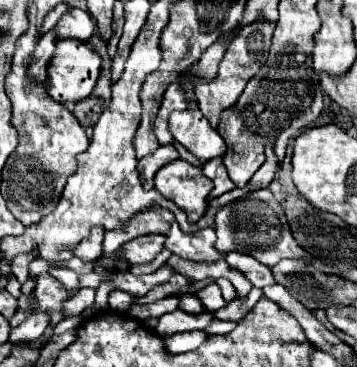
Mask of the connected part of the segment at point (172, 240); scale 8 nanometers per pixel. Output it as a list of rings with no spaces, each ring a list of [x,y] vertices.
[[[173,222],[167,232],[165,248],[181,258],[195,260],[195,262],[221,258],[221,252],[215,250],[215,230],[213,228],[203,228],[201,232],[185,234],[181,232],[179,224]]]

